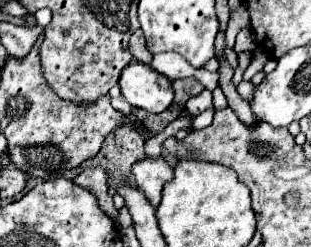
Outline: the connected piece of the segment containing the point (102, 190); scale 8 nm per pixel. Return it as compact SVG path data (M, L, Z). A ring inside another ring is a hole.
M90 168L84 174L80 174L74 182L78 186L90 190L96 196L100 208L106 212L106 216L110 216L110 220L116 224L118 210L112 204L112 196L108 196L108 186L106 186L106 174L104 174L104 170L102 168Z

